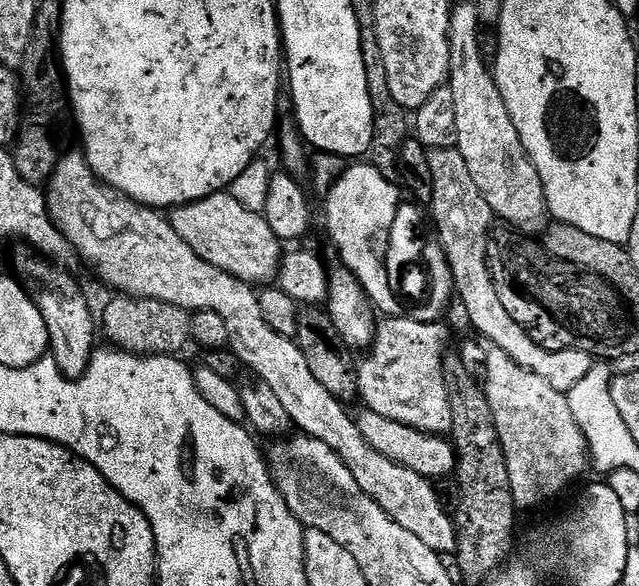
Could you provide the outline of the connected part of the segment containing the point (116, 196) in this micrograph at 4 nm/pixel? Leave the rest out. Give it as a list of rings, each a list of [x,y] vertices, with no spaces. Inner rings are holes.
[[[65,153],[59,159],[58,167],[54,169],[54,174],[44,190],[50,217],[77,254],[79,252],[86,261],[96,266],[99,276],[119,295],[151,298],[166,304],[176,304],[191,312],[211,310],[216,312],[216,316],[224,316],[224,324],[228,324],[230,336],[229,349],[242,361],[243,367],[271,385],[272,392],[284,407],[284,412],[288,412],[291,423],[301,433],[328,444],[328,448],[332,448],[336,456],[340,456],[340,460],[348,464],[348,470],[352,472],[352,476],[356,476],[356,484],[360,484],[360,488],[364,488],[364,492],[372,496],[372,500],[376,500],[376,504],[380,504],[380,508],[384,508],[384,512],[388,512],[388,516],[392,516],[392,520],[396,520],[400,528],[412,532],[412,536],[418,537],[423,544],[428,544],[428,548],[438,554],[453,555],[458,548],[458,527],[451,511],[449,514],[442,507],[442,502],[434,491],[435,483],[388,460],[388,456],[380,456],[380,452],[376,452],[376,448],[372,448],[372,444],[364,440],[357,421],[346,411],[349,409],[338,402],[336,396],[332,396],[332,392],[328,392],[328,388],[324,388],[324,384],[316,380],[316,376],[312,376],[312,368],[308,368],[308,360],[304,360],[304,352],[298,347],[297,341],[280,336],[280,332],[272,332],[272,328],[268,328],[264,315],[260,313],[255,287],[249,282],[241,282],[228,272],[217,270],[212,264],[208,264],[208,260],[200,260],[200,256],[196,256],[196,252],[192,252],[192,248],[188,248],[188,244],[180,240],[180,232],[172,228],[169,217],[163,211],[140,204],[127,194],[106,185],[86,161],[85,153],[77,153]]]

